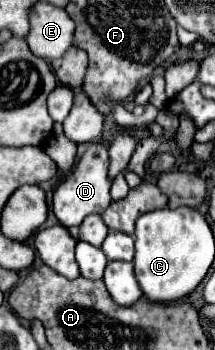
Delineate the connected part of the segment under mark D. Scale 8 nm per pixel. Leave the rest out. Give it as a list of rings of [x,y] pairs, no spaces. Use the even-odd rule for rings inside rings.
[[[91,145],[85,151],[85,155],[79,159],[79,163],[75,165],[73,173],[55,189],[55,193],[53,193],[53,213],[63,227],[79,225],[87,215],[103,213],[109,207],[109,203],[111,203],[111,195],[109,195],[111,183],[107,179],[107,167],[109,167],[107,149],[103,145]]]

